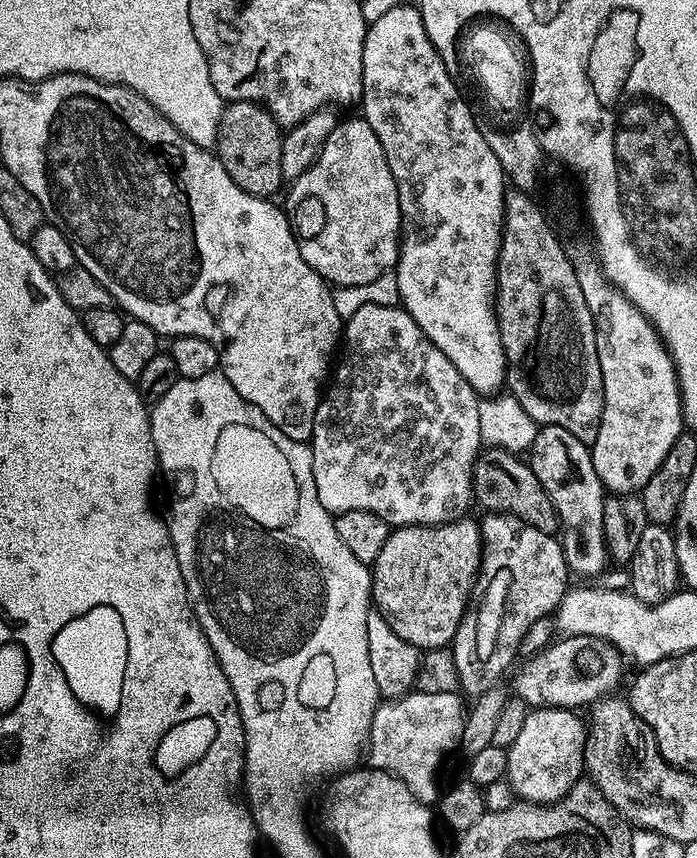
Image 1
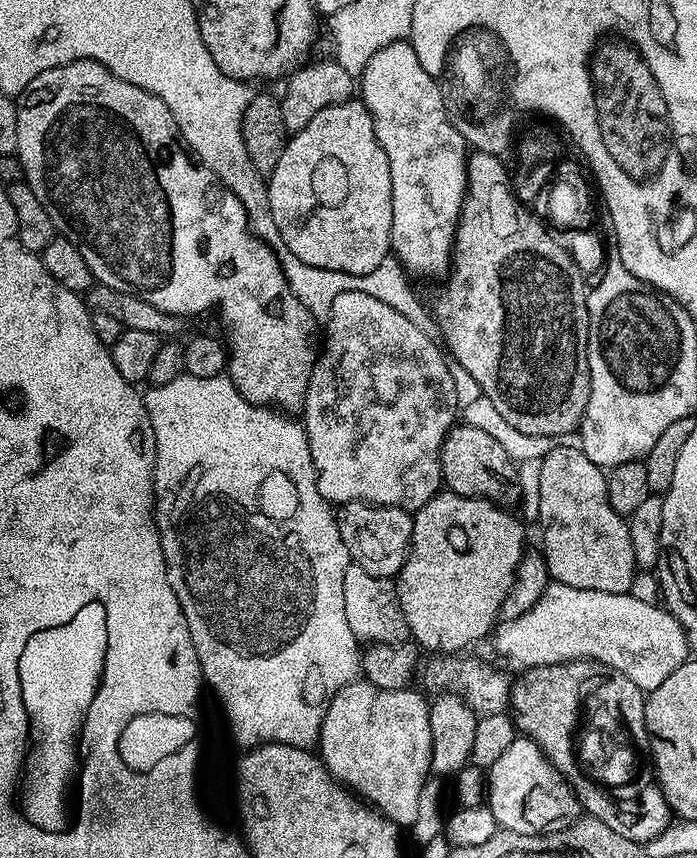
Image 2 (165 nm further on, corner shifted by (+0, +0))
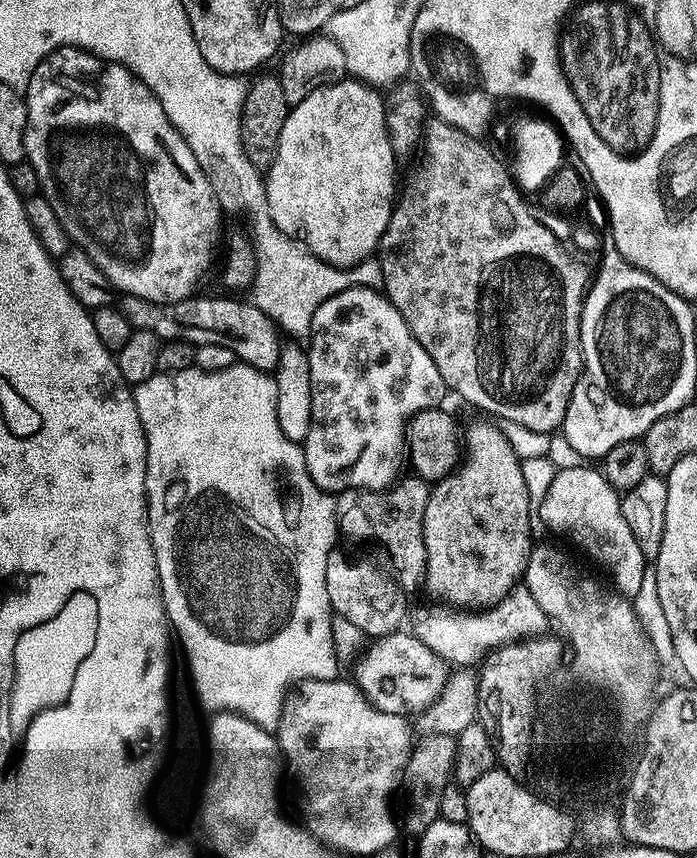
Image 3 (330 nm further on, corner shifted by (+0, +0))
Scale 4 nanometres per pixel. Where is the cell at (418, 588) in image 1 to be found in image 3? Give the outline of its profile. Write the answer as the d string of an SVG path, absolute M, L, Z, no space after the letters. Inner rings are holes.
M488 418L480 419L484 420L470 425L465 432L463 429L462 463L450 475L435 481L428 494L424 515L424 541L428 558L426 588L436 595L433 597L454 606L480 606L485 602L500 600L511 588L521 583L534 547L533 515L521 459L514 454L514 446L510 446L506 434L502 434L499 423Z

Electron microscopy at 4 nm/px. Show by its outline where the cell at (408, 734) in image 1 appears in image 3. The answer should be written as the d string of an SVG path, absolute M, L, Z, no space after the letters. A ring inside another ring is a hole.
M343 678L334 680L301 680L285 695L280 710L280 720L274 729L277 744L286 768L296 775L304 791L304 812L348 812L344 804L336 800L387 800L393 803L396 787L401 787L404 767L408 765L408 754L414 747L414 740L408 734L410 724L405 717L386 714L373 707L355 683L348 684Z

